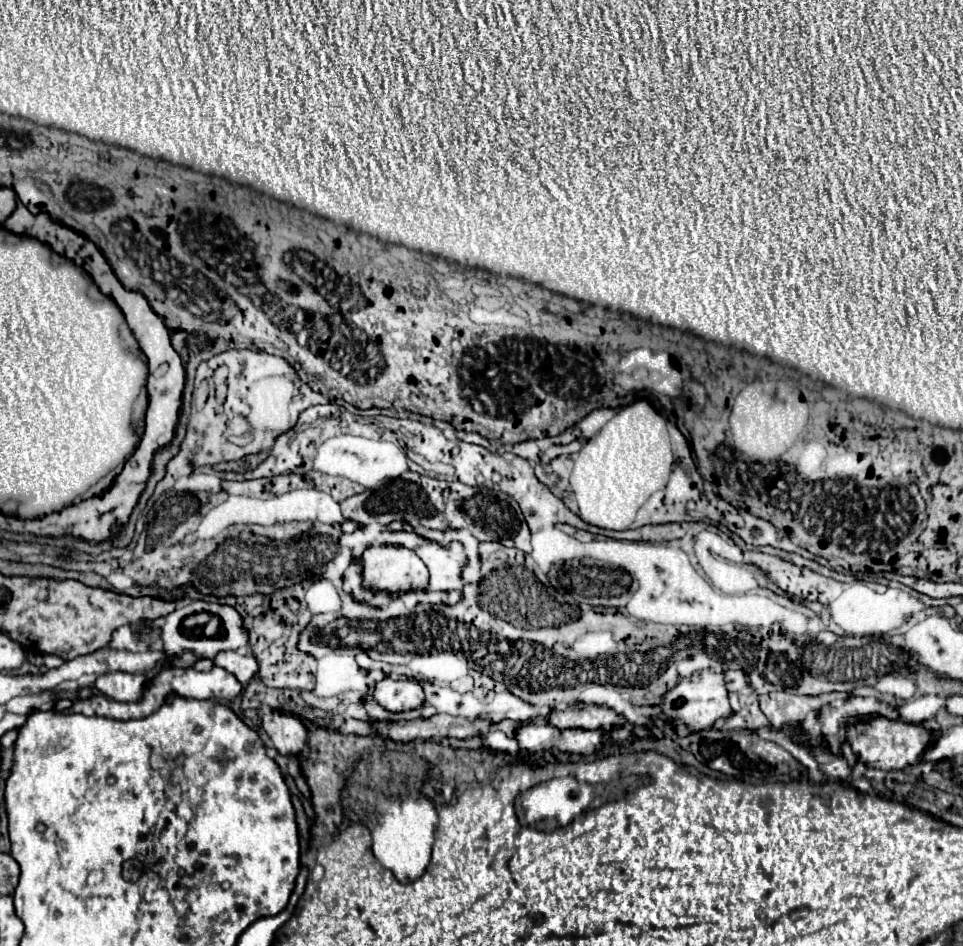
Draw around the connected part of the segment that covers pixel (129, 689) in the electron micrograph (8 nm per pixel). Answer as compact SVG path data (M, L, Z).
M108 672L100 674L96 680L96 688L114 700L140 700L140 692L144 692L146 678L142 674L128 674L128 672Z

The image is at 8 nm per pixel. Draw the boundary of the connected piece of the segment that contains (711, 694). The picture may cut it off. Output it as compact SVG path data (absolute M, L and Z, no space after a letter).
M698 672L692 678L680 680L670 692L666 692L662 712L674 724L678 736L686 736L688 732L696 732L696 730L704 730L704 728L714 726L714 722L720 716L730 716L732 714L724 674Z

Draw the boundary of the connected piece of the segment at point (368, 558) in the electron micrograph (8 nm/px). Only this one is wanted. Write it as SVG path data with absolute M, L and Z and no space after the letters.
M370 546L362 554L362 568L366 588L378 588L382 592L428 588L428 570L424 562L402 546Z

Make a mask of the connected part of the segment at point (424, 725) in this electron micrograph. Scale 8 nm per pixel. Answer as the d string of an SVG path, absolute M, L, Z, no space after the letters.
M434 714L430 718L416 718L416 720L400 720L400 722L374 722L378 734L394 740L394 742L410 742L410 740L440 740L440 738L472 738L472 736L480 736L492 730L502 730L506 736L514 736L516 728L520 726L520 722L516 720L500 720L500 722L492 722L486 718L462 718L462 716L448 716L448 714Z

